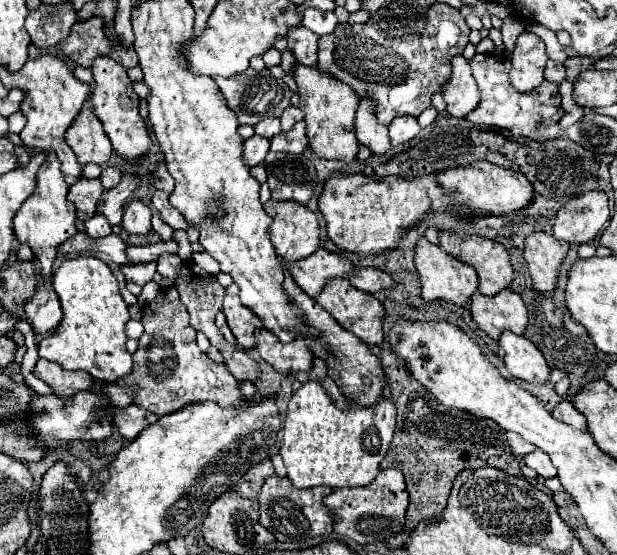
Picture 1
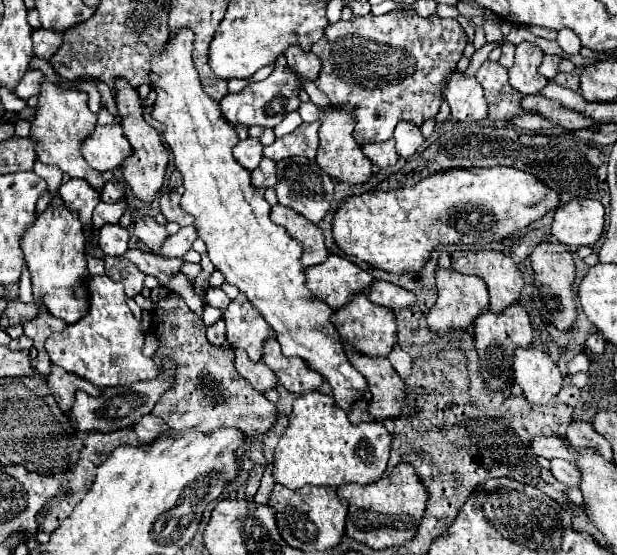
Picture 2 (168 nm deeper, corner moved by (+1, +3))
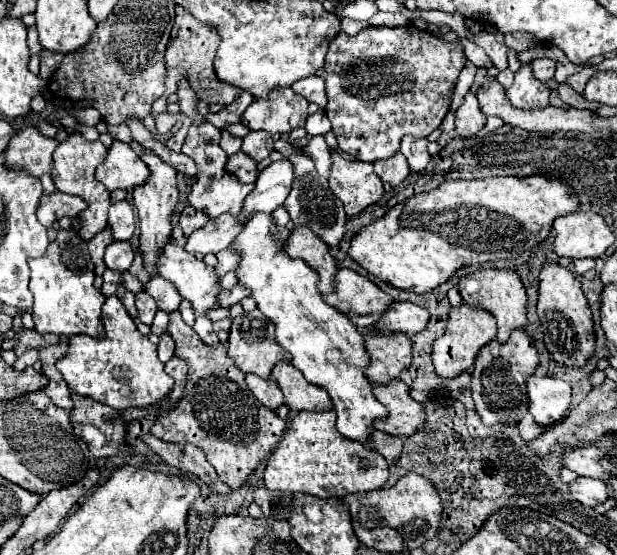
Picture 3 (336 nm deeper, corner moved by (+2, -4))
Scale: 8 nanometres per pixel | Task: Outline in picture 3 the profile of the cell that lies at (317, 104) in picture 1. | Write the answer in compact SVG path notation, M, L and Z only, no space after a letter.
M332 150L330 158L332 168L328 182L332 192L342 200L348 216L358 214L382 198L382 180L374 174L370 162L346 160L338 150Z

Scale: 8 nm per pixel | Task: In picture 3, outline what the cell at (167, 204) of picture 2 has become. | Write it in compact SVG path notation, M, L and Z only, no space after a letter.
M186 206L180 212L180 218L178 218L178 224L180 224L180 228L184 230L186 236L190 236L194 230L202 228L206 222L208 222L208 218L204 216L204 212L200 212L200 210L192 208L192 206Z

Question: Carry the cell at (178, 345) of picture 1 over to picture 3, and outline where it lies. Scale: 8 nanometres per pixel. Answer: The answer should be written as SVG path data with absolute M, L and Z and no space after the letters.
M172 312L168 326L170 336L178 340L176 356L182 356L188 364L188 380L182 400L166 414L158 416L150 432L166 442L196 444L204 450L206 460L216 468L220 480L230 488L240 488L248 476L256 470L258 462L280 442L286 422L276 412L262 408L244 382L244 372L236 368L226 354L226 346L208 348L202 344L192 326L178 320L178 312Z

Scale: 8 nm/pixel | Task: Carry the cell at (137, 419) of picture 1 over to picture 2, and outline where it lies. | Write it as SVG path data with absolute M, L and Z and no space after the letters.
M145 415L141 421L137 421L133 425L133 431L137 433L137 437L141 439L141 443L151 445L155 439L159 439L163 433L169 433L171 429L165 425L165 421L161 421L159 417L153 415Z

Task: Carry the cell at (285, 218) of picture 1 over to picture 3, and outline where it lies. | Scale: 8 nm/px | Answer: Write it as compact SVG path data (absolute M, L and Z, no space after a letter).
M298 226L288 236L286 254L292 258L306 260L318 272L318 290L328 294L334 290L334 274L338 270L334 258L328 252L328 246L310 232L308 226Z

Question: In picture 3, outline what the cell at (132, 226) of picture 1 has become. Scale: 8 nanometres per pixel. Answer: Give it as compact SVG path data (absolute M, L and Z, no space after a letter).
M168 240L166 246L162 246L156 268L178 288L182 298L192 302L196 314L206 314L206 310L218 308L216 296L220 286L214 268L206 266L202 260L196 260L174 240Z

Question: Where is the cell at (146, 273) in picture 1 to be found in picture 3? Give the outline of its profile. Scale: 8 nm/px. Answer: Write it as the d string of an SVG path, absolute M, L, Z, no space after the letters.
M106 270L106 272L102 274L102 278L104 278L104 284L102 284L102 292L104 292L106 296L112 296L112 294L114 294L114 296L118 296L118 298L124 302L124 306L126 306L128 314L130 314L132 318L136 318L134 294L132 294L132 292L128 292L128 290L124 288L122 276L124 276L124 274L118 274L118 272L110 272L110 270Z

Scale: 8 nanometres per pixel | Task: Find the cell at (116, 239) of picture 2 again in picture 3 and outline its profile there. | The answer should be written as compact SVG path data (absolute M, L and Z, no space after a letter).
M114 240L112 244L106 246L106 254L104 254L104 262L110 270L116 272L126 272L128 266L134 260L134 248L130 246L130 242L118 242Z

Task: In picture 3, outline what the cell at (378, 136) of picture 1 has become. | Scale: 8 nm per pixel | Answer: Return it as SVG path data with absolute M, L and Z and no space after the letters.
M396 152L390 158L376 160L374 162L374 172L382 178L382 182L388 182L392 186L398 186L410 174L410 168L408 168L406 158L400 152Z

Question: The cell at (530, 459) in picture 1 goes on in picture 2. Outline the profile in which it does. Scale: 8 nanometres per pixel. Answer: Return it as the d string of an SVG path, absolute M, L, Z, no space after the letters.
M551 459L551 473L557 477L557 481L569 485L569 487L579 487L579 469L563 459Z

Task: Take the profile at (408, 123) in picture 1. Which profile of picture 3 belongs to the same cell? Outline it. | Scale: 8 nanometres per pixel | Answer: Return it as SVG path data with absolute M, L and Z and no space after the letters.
M404 136L402 138L402 148L400 152L406 156L408 164L410 164L410 170L412 172L424 172L426 164L430 162L430 154L428 154L428 140L418 140L418 138L412 138L412 136Z

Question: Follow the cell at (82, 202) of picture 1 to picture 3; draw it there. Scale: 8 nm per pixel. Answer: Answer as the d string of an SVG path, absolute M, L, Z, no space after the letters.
M56 192L56 194L44 194L42 196L42 204L38 208L38 220L50 228L56 218L62 218L62 216L78 216L80 212L84 212L88 208L88 204L78 198L78 196L66 196L64 192Z

